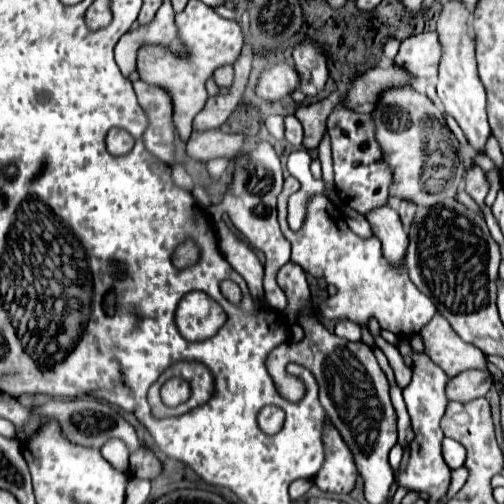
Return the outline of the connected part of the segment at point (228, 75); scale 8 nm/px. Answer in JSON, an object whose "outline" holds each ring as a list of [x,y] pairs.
{"outline":[[[225,65],[225,67],[215,69],[213,79],[215,79],[215,83],[217,83],[221,89],[229,89],[229,87],[233,85],[233,65]]]}

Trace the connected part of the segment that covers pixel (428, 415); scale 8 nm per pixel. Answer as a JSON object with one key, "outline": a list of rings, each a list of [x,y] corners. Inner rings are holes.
{"outline":[[[413,369],[413,381],[403,389],[403,397],[407,403],[407,411],[411,415],[411,425],[413,425],[413,441],[409,443],[409,459],[405,469],[397,469],[399,477],[397,483],[399,487],[415,489],[415,491],[425,491],[431,495],[429,501],[437,501],[447,493],[449,479],[451,479],[451,469],[443,461],[441,455],[441,441],[443,441],[443,431],[439,427],[439,421],[445,413],[445,407],[449,403],[445,395],[445,385],[449,377],[441,369]]]}

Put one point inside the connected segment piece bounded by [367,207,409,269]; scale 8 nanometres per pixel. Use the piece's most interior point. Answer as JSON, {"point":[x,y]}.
{"point":[385,222]}

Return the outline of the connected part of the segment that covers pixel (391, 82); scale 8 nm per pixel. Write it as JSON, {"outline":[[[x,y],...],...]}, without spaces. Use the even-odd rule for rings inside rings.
{"outline":[[[393,65],[389,69],[369,69],[361,77],[353,81],[353,85],[347,91],[345,103],[349,109],[355,109],[359,113],[373,113],[377,107],[377,101],[381,99],[381,93],[385,89],[395,89],[399,85],[411,85],[413,75],[405,73],[399,65]]]}

